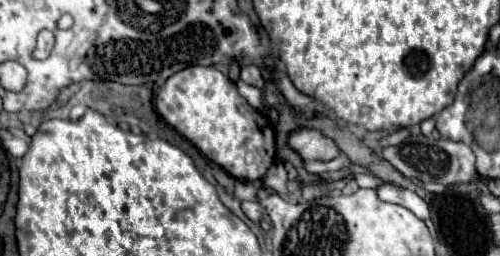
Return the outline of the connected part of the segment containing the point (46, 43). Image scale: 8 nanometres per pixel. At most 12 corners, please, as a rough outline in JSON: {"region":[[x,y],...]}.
{"region":[[52,30],[38,34],[38,46],[34,56],[44,60],[54,48]]}

